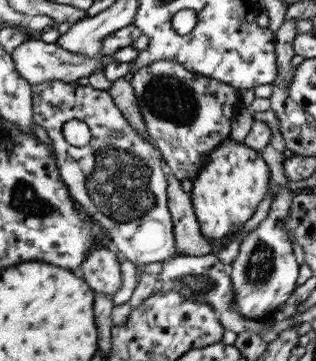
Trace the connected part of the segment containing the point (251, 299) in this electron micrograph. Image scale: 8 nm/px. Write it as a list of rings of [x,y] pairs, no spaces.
[[[273,110],[263,112],[252,112],[252,119],[265,122],[270,129],[270,140],[263,147],[260,156],[269,169],[268,189],[273,191],[273,201],[271,209],[267,211],[265,218],[259,222],[239,244],[237,257],[228,267],[228,276],[232,283],[232,293],[234,295],[233,307],[239,317],[249,319],[249,321],[259,321],[259,317],[267,317],[279,305],[283,304],[295,287],[298,266],[295,262],[292,245],[287,237],[282,222],[285,221],[285,211],[291,207],[292,193],[287,190],[289,181],[283,175],[284,141],[278,128],[278,119]]]

